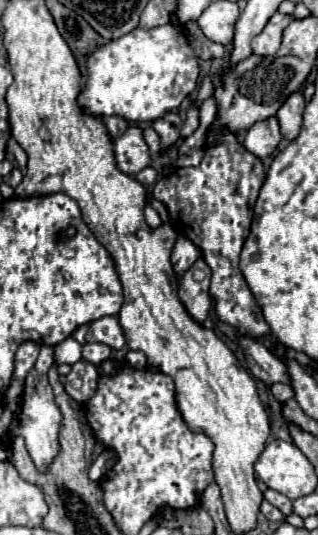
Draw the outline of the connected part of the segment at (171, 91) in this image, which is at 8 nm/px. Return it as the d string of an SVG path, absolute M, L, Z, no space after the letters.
M172 22L152 30L134 28L118 40L98 46L86 62L88 76L78 94L78 106L88 116L120 116L130 124L150 122L178 108L196 88L200 74L196 54L186 40L184 28Z

